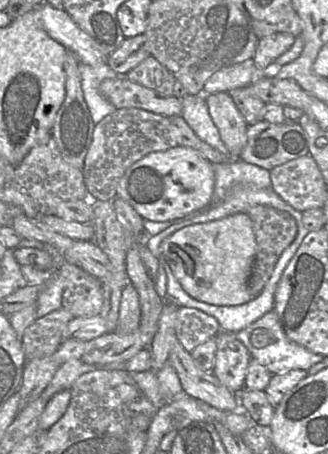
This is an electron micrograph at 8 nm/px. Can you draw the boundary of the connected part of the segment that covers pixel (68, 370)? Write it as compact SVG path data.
M72 359L61 364L41 395L43 398L52 398L57 392L70 389L72 384L85 373L95 370L124 370L125 364L126 362L86 364L81 359Z

